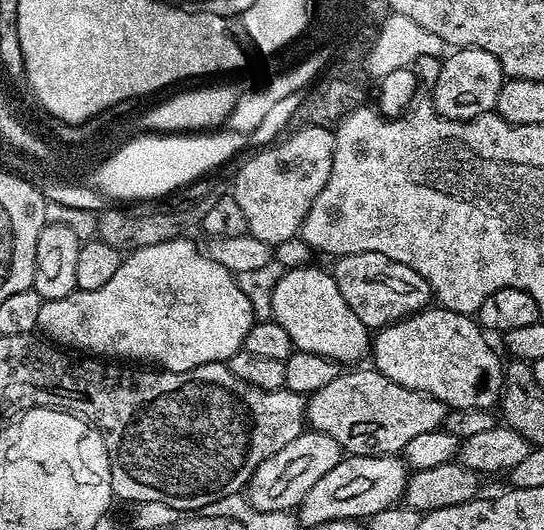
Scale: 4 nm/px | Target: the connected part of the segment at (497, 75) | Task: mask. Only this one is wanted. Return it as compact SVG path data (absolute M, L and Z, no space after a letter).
M459 48L448 53L441 65L430 98L438 114L454 122L468 122L482 114L492 113L497 104L497 92L501 92L505 81L501 64L493 52Z

